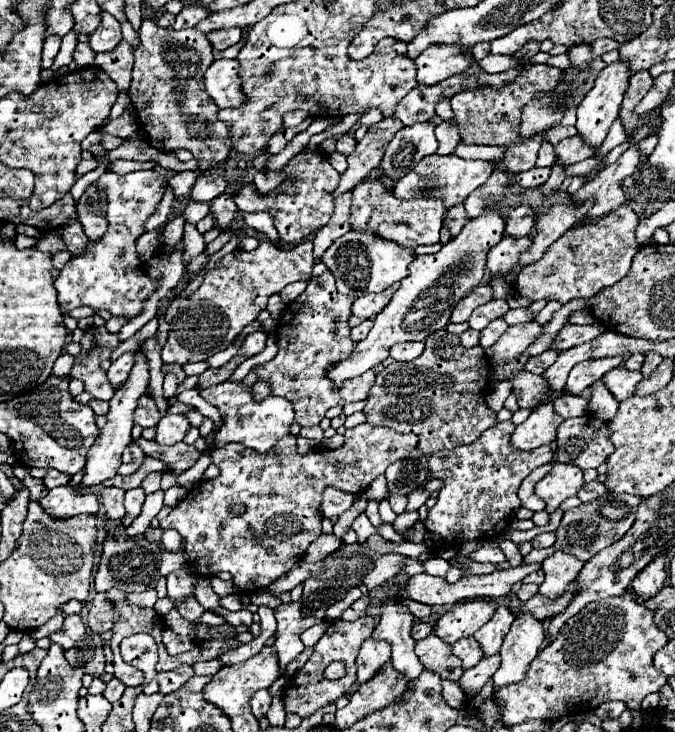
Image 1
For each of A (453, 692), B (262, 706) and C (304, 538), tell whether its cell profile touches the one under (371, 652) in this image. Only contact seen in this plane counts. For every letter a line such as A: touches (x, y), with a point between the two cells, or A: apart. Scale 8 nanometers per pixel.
A: apart
B: apart
C: apart

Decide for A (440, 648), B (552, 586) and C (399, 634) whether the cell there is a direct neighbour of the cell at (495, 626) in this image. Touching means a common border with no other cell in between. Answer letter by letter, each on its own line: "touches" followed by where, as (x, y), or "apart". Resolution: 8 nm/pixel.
A: apart
B: apart
C: apart

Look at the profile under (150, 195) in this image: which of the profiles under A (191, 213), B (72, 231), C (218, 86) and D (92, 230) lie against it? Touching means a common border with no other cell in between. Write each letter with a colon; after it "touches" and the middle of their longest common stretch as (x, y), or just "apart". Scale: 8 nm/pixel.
A: apart
B: touches (82, 251)
C: apart
D: touches (105, 212)

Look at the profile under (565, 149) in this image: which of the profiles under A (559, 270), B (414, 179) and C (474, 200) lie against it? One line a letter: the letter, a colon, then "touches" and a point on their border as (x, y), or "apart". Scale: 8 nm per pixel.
A: apart
B: apart
C: apart

